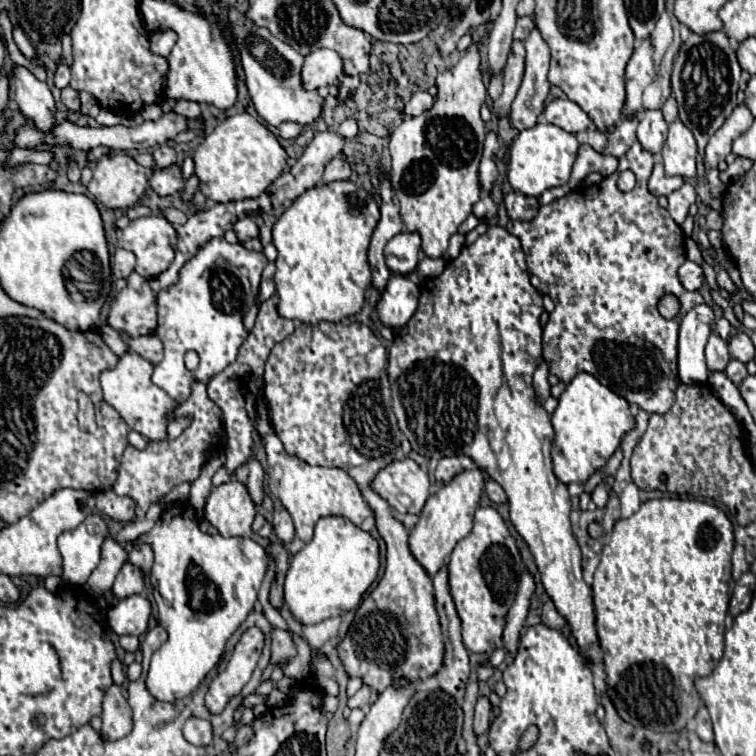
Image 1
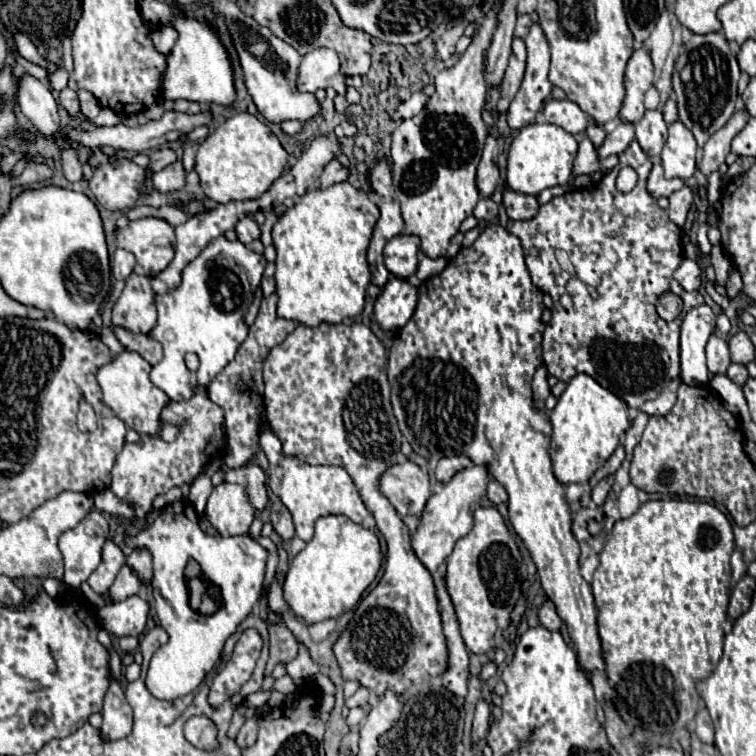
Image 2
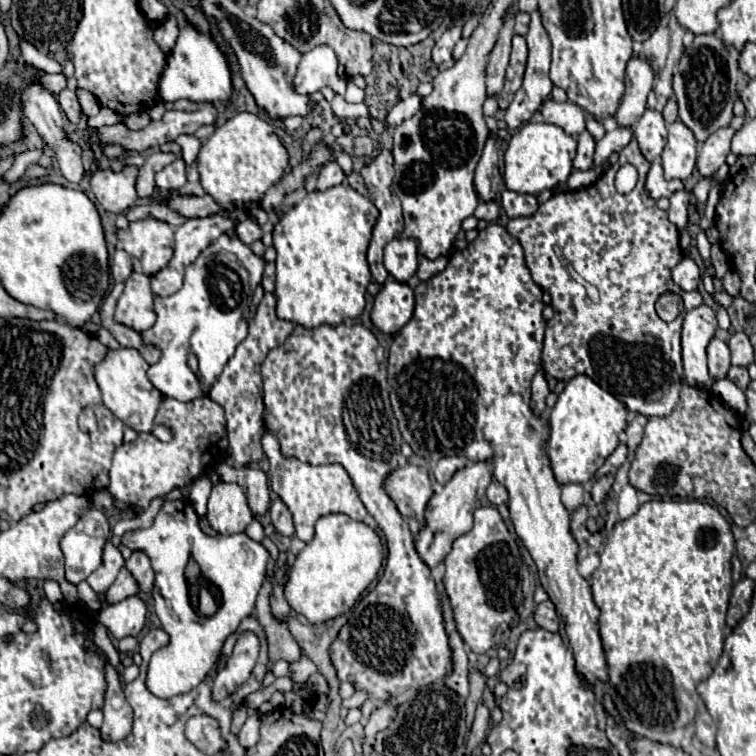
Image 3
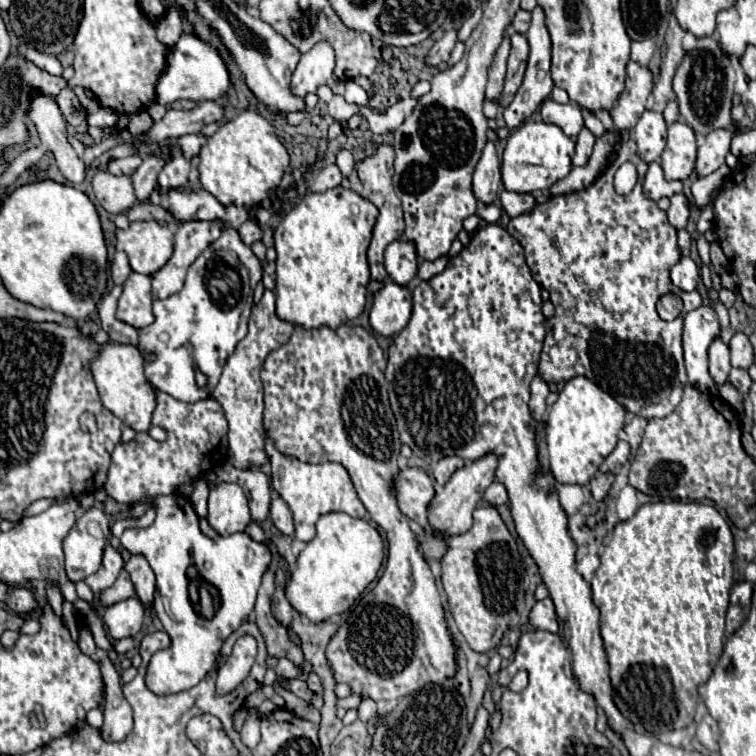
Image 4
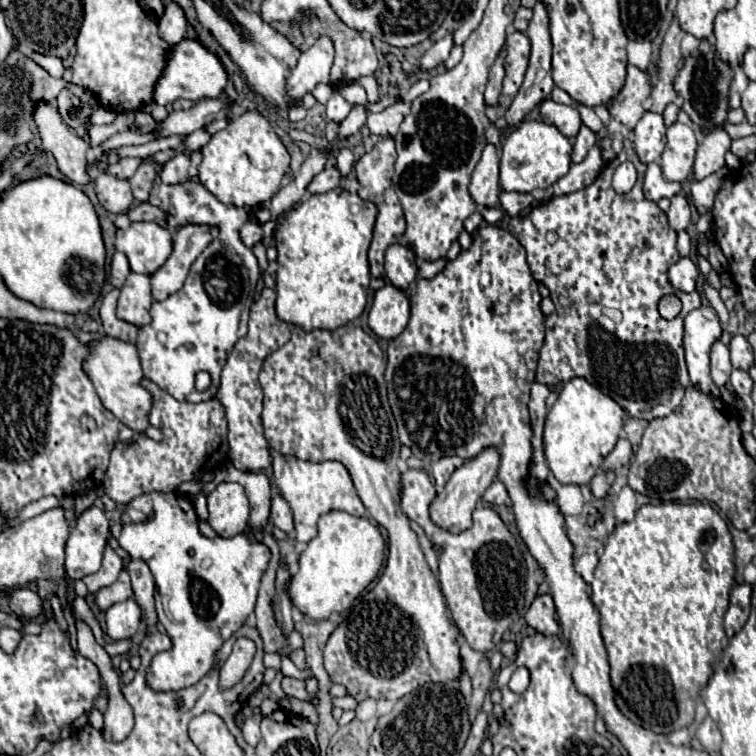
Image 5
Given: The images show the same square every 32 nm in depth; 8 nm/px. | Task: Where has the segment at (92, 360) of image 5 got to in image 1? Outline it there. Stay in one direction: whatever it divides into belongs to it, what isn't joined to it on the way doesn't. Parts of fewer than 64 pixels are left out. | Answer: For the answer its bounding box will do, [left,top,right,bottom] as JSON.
[100,352,178,440]

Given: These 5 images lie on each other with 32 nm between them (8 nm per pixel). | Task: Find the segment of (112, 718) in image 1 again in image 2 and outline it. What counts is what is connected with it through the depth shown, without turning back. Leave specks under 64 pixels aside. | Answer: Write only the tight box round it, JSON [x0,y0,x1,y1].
[100,676,132,740]

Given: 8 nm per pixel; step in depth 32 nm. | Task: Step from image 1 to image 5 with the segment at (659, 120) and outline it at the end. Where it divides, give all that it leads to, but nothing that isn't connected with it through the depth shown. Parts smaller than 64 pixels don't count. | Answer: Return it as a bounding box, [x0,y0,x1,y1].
[634,112,666,164]

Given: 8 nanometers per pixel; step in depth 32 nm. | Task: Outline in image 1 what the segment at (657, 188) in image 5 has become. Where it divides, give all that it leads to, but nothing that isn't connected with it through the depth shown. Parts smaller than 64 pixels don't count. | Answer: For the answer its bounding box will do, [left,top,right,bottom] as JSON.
[648,162,684,196]

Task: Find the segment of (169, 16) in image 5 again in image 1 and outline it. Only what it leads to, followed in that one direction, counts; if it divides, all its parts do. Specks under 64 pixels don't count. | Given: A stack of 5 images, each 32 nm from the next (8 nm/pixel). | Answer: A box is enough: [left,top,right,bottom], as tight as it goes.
[150,30,176,56]

